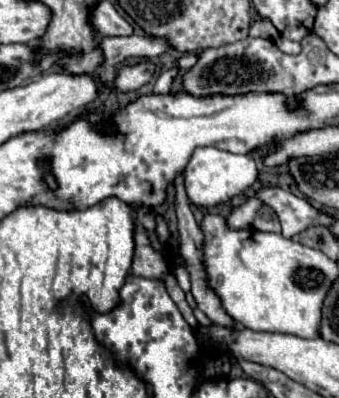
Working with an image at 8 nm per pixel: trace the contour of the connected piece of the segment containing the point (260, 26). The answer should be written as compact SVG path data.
M257 19L253 25L251 25L251 31L249 31L251 37L263 37L263 39L271 39L275 41L279 37L279 31L275 31L273 23L269 19Z

